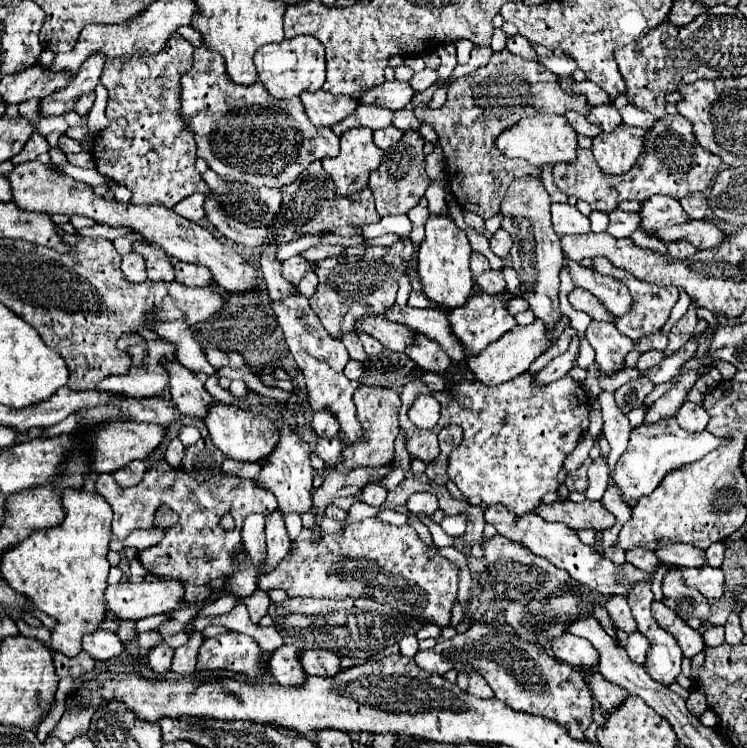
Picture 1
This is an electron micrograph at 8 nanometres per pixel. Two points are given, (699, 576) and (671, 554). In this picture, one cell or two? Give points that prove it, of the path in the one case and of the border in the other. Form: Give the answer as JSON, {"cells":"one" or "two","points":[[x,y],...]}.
{"cells":"two","points":[[667,564],[681,566],[681,568],[703,567],[707,564]]}

